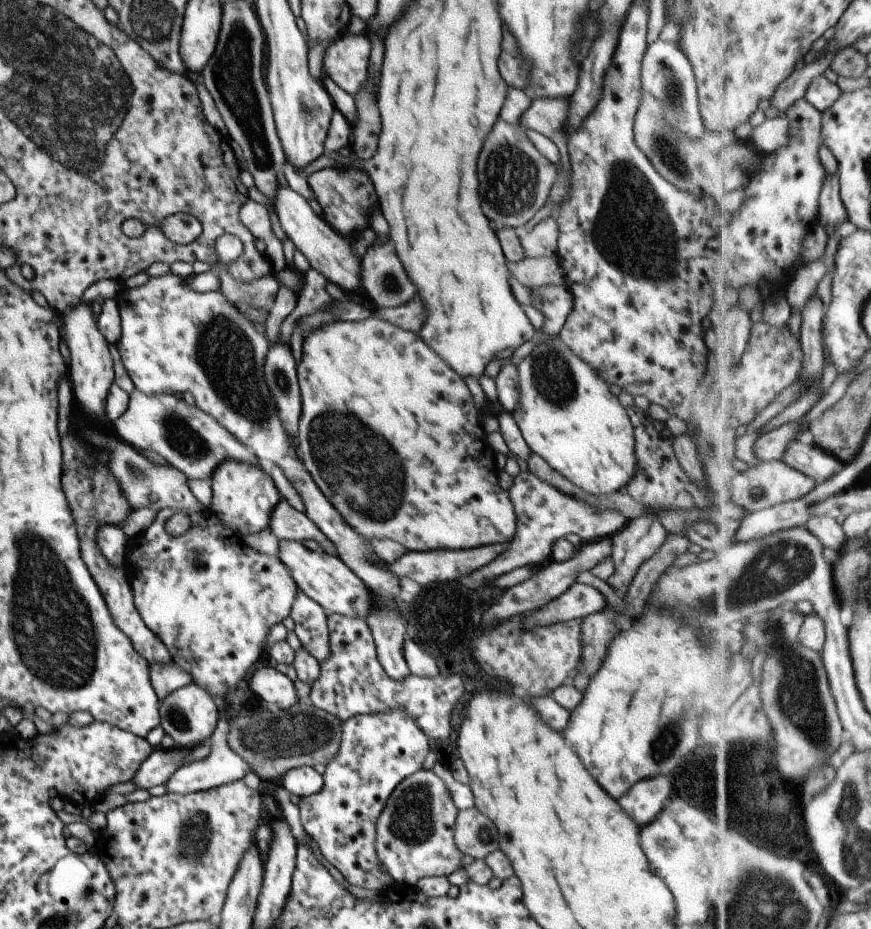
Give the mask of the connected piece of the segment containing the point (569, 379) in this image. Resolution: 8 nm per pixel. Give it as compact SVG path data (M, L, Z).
M558 335L547 336L545 340L540 342L540 346L536 342L530 344L530 355L527 355L517 365L517 372L519 377L519 390L520 399L518 406L514 408L512 416L517 423L521 436L528 444L532 453L537 454L540 458L548 463L548 466L559 472L564 478L568 479L574 486L582 488L582 490L592 494L610 494L610 492L616 492L620 488L624 488L628 482L633 478L636 471L637 457L635 454L635 437L633 425L628 417L627 410L621 406L619 398L614 396L609 390L609 385L601 380L596 371L593 370L586 362L583 362L576 354L573 354Z

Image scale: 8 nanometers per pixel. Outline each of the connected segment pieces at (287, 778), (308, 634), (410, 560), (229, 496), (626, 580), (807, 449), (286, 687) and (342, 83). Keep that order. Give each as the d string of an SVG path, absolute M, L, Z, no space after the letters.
M310 766L290 770L280 777L280 781L281 787L300 799L318 793L323 788L323 776Z
M298 587L289 617L294 622L293 631L302 647L312 654L318 664L322 664L330 653L327 615L324 608Z
M508 543L485 545L469 550L436 550L429 552L408 551L395 562L383 562L383 566L398 579L409 578L424 587L432 582L460 580L469 573L479 570L509 548Z
M235 461L218 465L210 479L213 500L208 512L214 514L222 525L241 537L266 530L270 525L273 511L282 498L273 480L260 468Z
M642 516L632 520L622 532L612 536L612 558L616 562L614 574L605 582L616 594L626 594L636 570L664 544L666 530L656 516Z
M792 442L784 456L784 461L796 470L816 478L816 482L819 483L834 479L846 465L818 444L810 445L804 442Z
M272 665L258 668L248 686L268 704L275 704L280 710L292 708L300 700L295 688L295 682L279 672Z
M348 34L326 48L323 67L327 76L354 97L366 84L368 56L370 42L362 34Z

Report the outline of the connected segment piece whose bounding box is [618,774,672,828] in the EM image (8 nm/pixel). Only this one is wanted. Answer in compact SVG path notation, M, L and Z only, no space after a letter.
M654 776L638 782L629 792L626 792L618 804L634 822L643 828L654 820L655 816L670 799L670 780L668 776Z

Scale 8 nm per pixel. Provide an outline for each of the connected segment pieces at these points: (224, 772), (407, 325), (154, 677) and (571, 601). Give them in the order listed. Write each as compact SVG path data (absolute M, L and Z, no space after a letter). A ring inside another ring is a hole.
M220 718L216 731L212 734L212 737L206 741L210 746L210 755L204 760L186 763L177 769L166 784L164 784L168 789L168 793L188 795L244 779L244 776L246 776L250 770L249 765L229 748L227 744L229 725L226 720Z
M410 300L408 304L404 306L396 306L396 308L377 309L373 312L373 316L376 318L382 318L398 328L404 328L404 330L412 330L412 332L418 332L424 324L424 306L420 300Z
M174 662L169 664L149 664L152 687L160 702L164 701L173 691L191 684L191 677L181 670Z
M574 582L562 596L558 596L556 600L546 604L544 608L528 614L522 620L522 628L534 630L540 626L579 620L584 618L586 614L598 612L598 608L602 608L604 602L606 600L598 590L590 588L582 582Z

